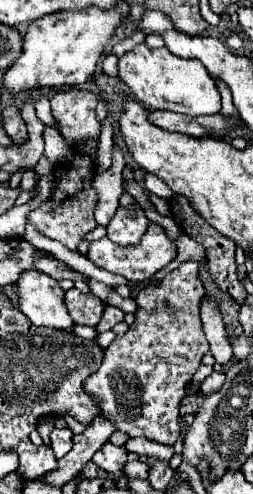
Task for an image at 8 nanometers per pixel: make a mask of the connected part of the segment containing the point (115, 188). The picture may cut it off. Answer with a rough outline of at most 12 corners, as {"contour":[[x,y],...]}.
{"contour":[[112,147],[112,165],[98,173],[94,187],[100,195],[96,223],[106,227],[118,209],[122,169],[120,147]]}

